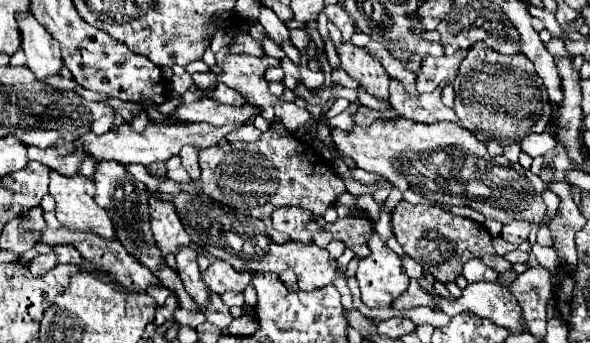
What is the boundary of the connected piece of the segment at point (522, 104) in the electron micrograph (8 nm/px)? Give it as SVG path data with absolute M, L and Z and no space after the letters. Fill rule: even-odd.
M476 42L462 60L452 84L456 92L454 112L460 118L460 126L482 142L494 140L506 148L532 132L544 132L548 128L552 106L548 106L548 94L544 94L540 76L524 54L504 56L496 50L488 50L486 42Z

